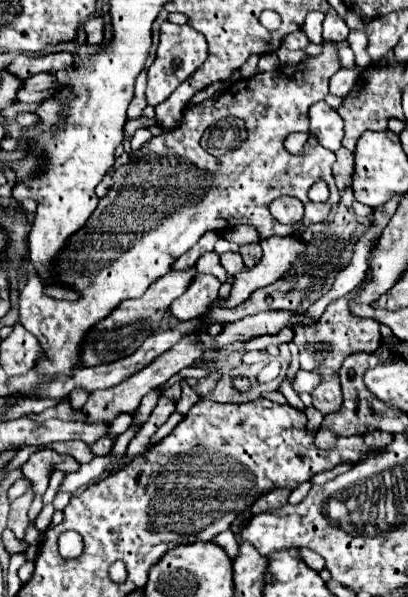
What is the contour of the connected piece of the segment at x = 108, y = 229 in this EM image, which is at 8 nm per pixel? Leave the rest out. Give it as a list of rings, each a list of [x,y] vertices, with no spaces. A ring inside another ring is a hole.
[[[323,40],[323,52],[319,56],[305,58],[297,66],[257,74],[251,80],[239,80],[223,90],[229,94],[187,108],[183,112],[183,126],[145,142],[141,150],[137,150],[137,156],[131,156],[131,160],[119,168],[117,184],[99,202],[89,220],[91,224],[95,220],[95,226],[87,224],[81,228],[55,264],[57,278],[65,286],[81,292],[81,298],[77,302],[63,302],[45,296],[43,280],[37,272],[29,274],[27,286],[21,290],[21,324],[37,336],[43,350],[43,356],[35,364],[39,374],[71,376],[71,370],[81,368],[81,346],[87,332],[107,318],[123,300],[143,296],[207,230],[251,224],[259,230],[261,238],[275,234],[289,236],[293,226],[273,220],[269,212],[269,204],[279,196],[295,196],[303,202],[302,224],[306,228],[329,216],[339,200],[331,174],[335,154],[321,148],[317,138],[309,132],[309,108],[329,94],[329,78],[337,70],[341,70],[337,42]],[[225,116],[245,120],[247,138],[233,152],[227,152],[227,156],[215,158],[201,148],[199,140],[203,130]],[[293,132],[309,134],[299,154],[291,154],[283,146],[285,138]],[[317,180],[325,180],[331,190],[331,198],[325,204],[315,204],[307,198],[307,190]]]

